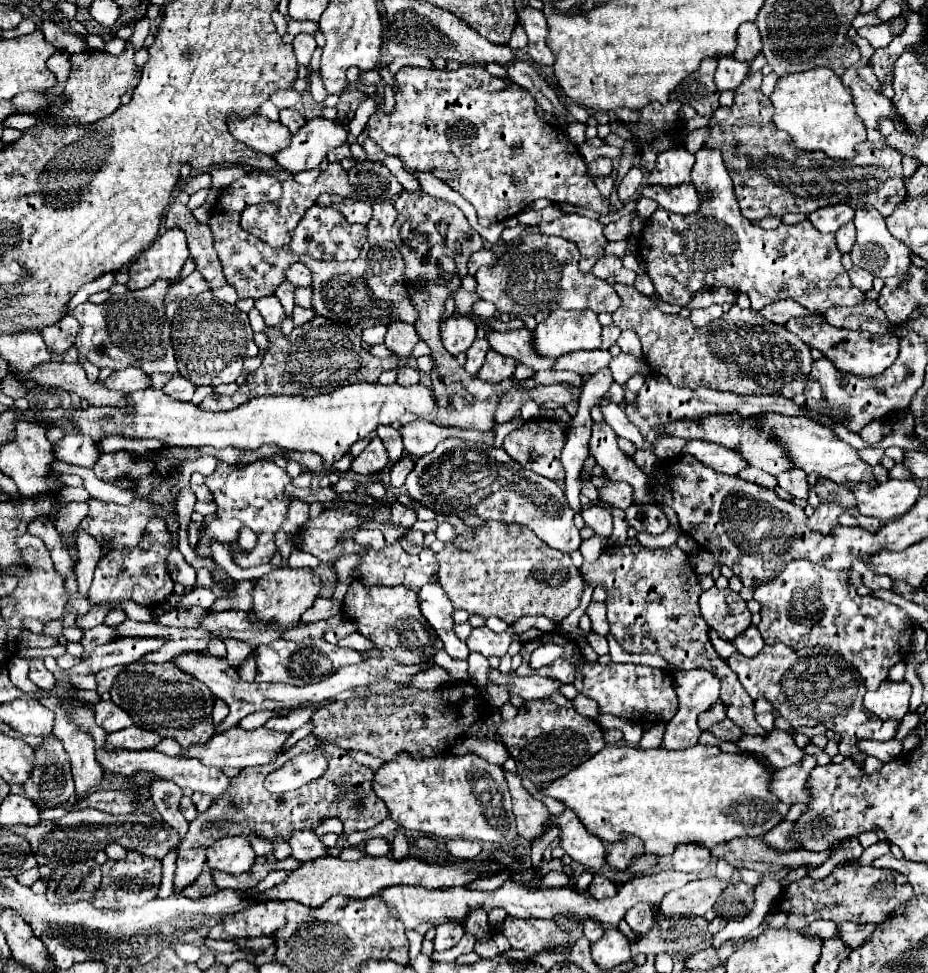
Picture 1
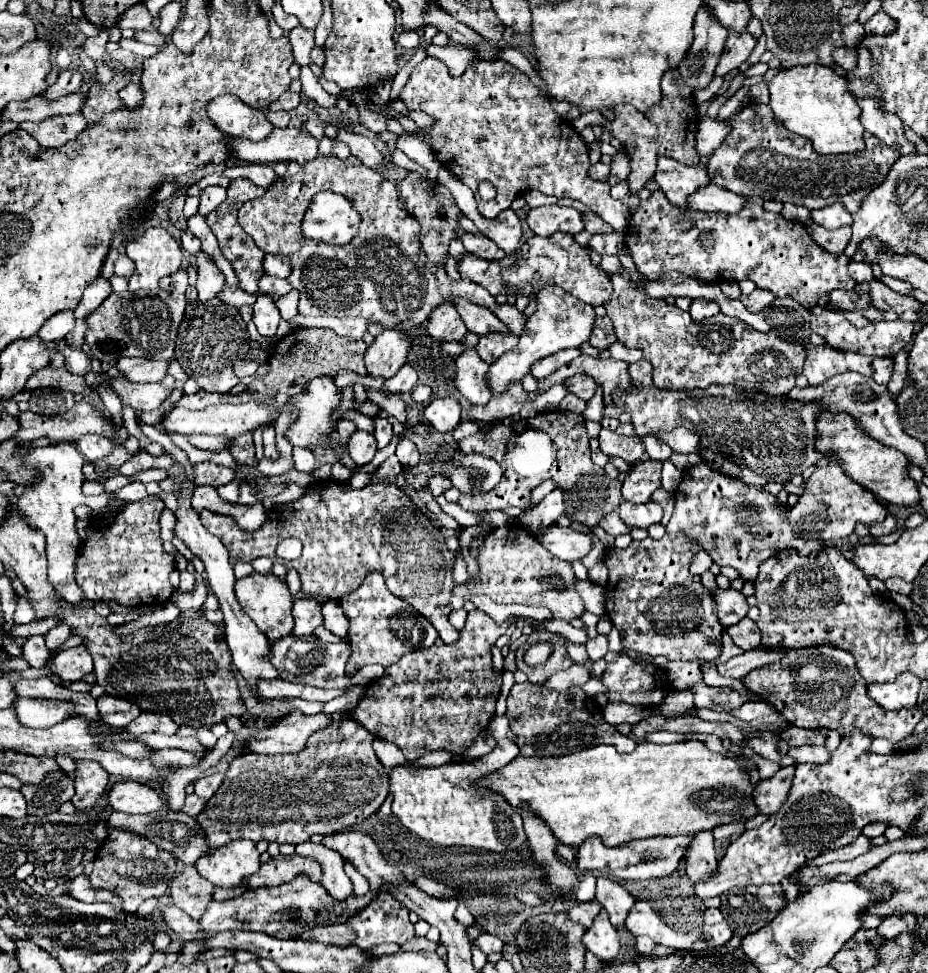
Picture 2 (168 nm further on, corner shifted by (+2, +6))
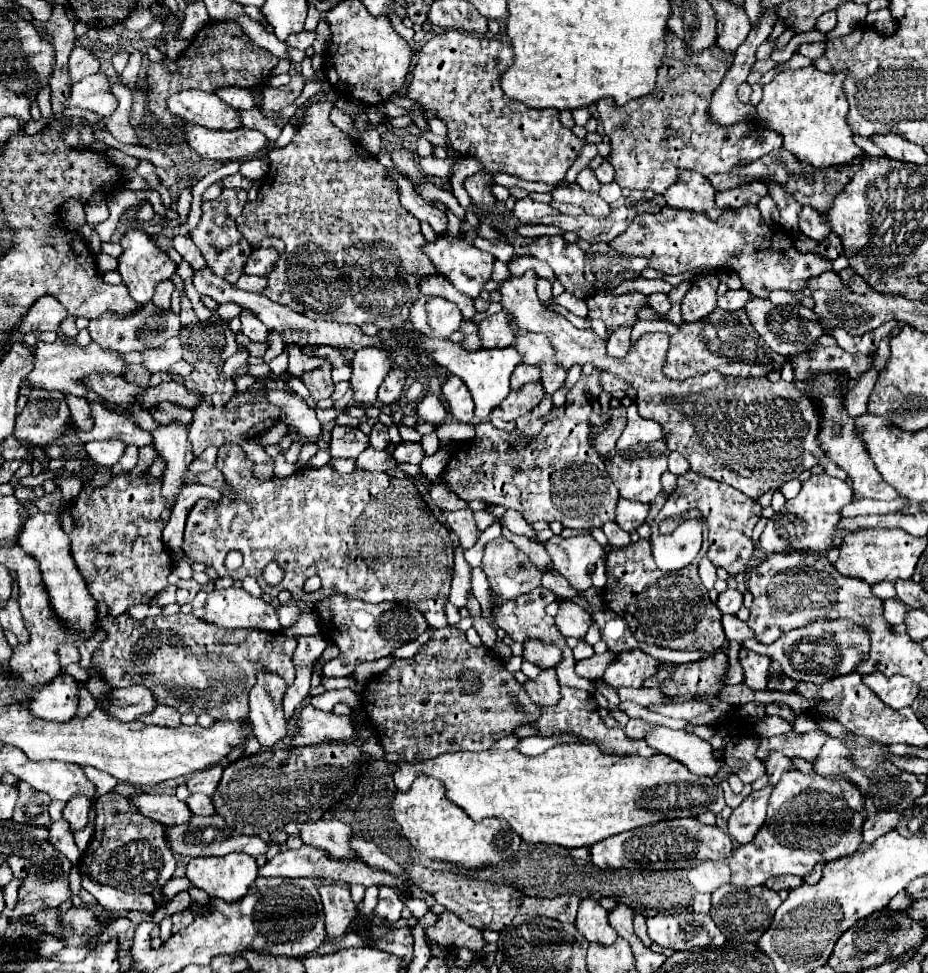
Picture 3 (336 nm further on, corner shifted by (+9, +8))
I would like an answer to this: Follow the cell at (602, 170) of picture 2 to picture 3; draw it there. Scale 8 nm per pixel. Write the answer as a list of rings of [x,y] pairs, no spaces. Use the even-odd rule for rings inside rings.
[[[584,168],[584,170],[578,174],[576,184],[578,184],[582,190],[586,190],[586,192],[598,192],[598,188],[602,186],[602,184],[598,182],[598,178],[594,176],[594,170],[590,170],[590,168]]]

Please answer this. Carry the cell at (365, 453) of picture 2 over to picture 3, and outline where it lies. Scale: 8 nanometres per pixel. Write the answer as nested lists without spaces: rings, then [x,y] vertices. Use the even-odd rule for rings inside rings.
[[[334,426],[330,438],[332,458],[358,458],[368,448],[368,436],[358,426]]]

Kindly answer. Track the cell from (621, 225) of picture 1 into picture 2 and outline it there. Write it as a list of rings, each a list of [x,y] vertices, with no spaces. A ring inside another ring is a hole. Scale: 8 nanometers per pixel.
[[[583,212],[583,216],[585,216],[587,232],[591,232],[591,234],[611,234],[613,232],[613,228],[607,222],[603,222],[595,212]]]

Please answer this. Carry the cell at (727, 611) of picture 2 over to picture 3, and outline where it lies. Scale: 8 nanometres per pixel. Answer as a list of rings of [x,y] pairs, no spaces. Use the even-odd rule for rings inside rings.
[[[726,590],[718,596],[718,608],[722,614],[736,614],[742,608],[742,594],[738,590]]]

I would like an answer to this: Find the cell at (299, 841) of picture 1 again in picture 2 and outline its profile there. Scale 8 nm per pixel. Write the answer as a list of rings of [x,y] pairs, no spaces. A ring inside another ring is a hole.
[[[311,840],[297,844],[297,854],[301,856],[309,856],[317,862],[321,862],[321,870],[323,870],[323,886],[327,888],[327,892],[337,898],[343,900],[349,894],[353,894],[353,884],[347,878],[345,870],[343,870],[343,858],[341,854],[337,854],[335,850],[329,850],[323,844],[313,844]]]

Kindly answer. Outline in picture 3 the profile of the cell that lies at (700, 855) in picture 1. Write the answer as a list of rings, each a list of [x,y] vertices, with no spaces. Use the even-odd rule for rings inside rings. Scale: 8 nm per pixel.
[[[700,862],[688,872],[690,884],[698,892],[714,892],[722,884],[730,884],[730,866],[726,862]]]

